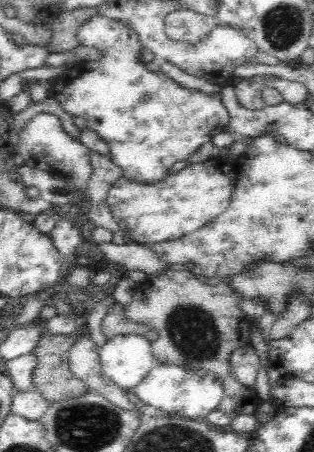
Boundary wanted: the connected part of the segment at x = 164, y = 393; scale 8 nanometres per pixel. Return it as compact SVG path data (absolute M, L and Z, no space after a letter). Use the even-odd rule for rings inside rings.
M156 363L147 378L143 379L133 391L143 405L161 409L183 419L206 422L208 415L216 411L219 406L224 390L221 384L207 372L189 371L187 368L171 364Z

